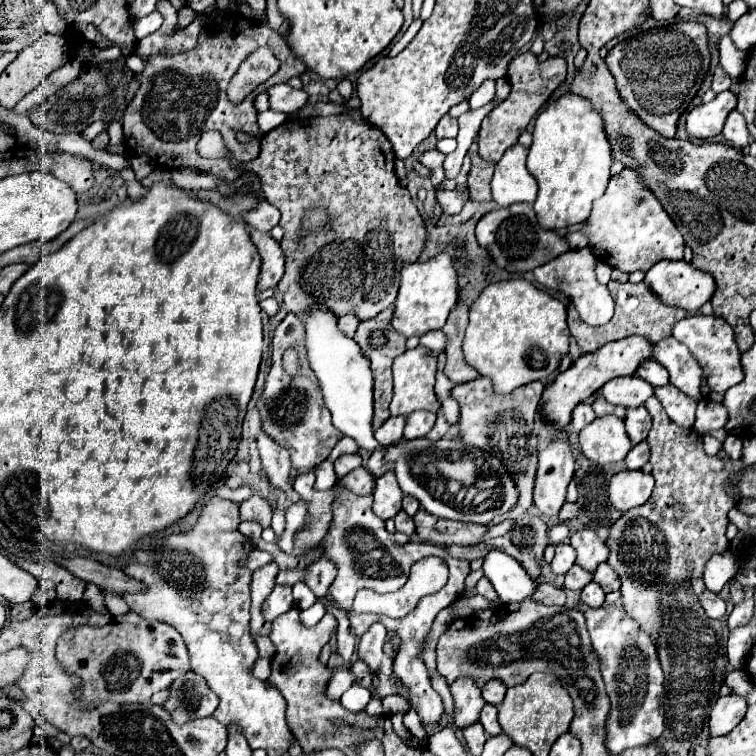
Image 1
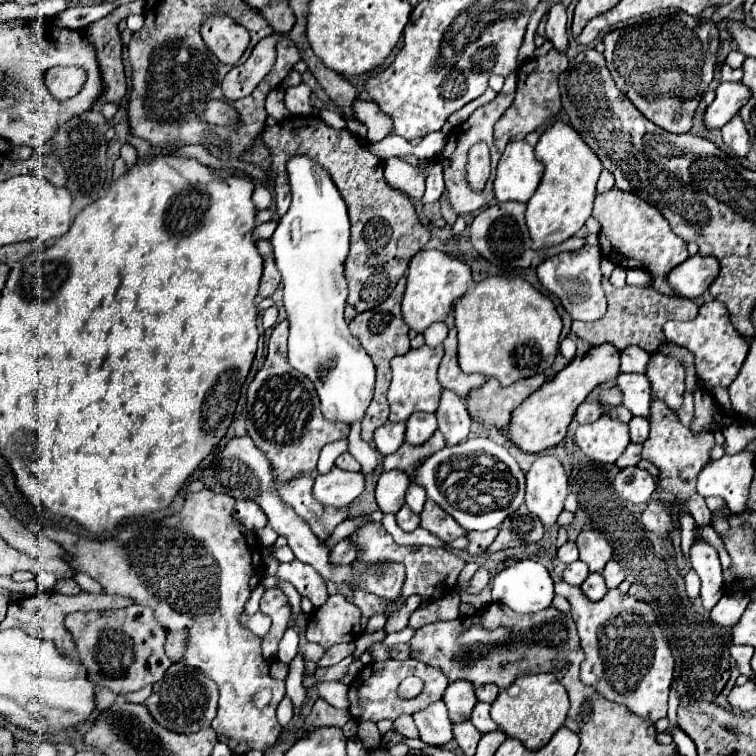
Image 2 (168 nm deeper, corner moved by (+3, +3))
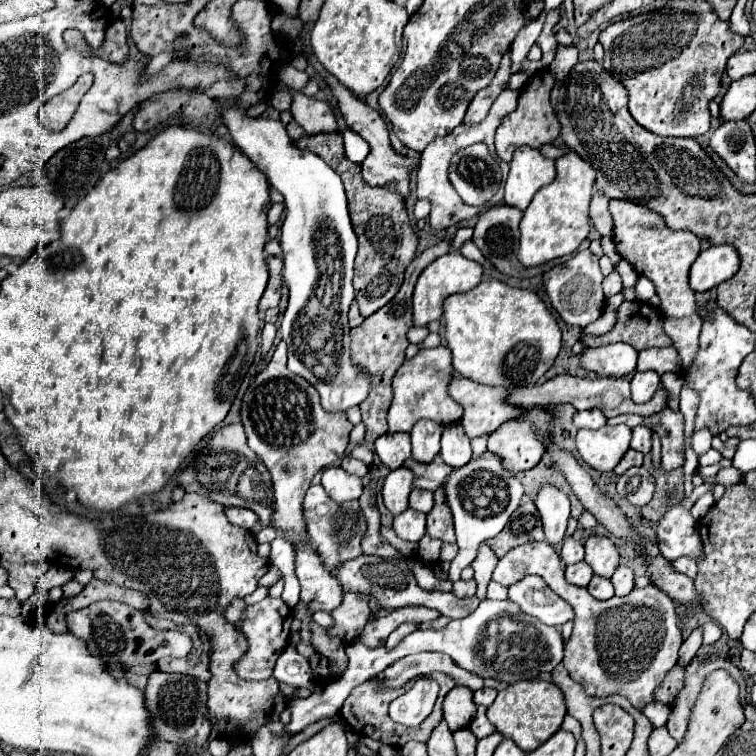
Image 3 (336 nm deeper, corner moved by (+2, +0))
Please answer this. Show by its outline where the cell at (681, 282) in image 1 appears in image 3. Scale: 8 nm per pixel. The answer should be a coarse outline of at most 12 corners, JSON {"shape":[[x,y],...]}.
{"shape":[[712,245],[690,269],[690,287],[708,291],[736,275],[732,245]]}

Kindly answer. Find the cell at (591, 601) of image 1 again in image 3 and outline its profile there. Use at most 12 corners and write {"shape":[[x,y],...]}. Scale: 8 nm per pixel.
{"shape":[[594,575],[588,583],[592,597],[614,597],[610,579]]}

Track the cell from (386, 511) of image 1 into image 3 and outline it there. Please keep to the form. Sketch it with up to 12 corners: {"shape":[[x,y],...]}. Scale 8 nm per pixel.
{"shape":[[394,469],[384,479],[382,497],[390,513],[408,509],[414,473]]}

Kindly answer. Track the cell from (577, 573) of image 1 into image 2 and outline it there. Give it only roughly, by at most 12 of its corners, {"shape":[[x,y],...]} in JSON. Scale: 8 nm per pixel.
{"shape":[[581,560],[565,568],[563,580],[571,586],[585,582],[589,568]]}

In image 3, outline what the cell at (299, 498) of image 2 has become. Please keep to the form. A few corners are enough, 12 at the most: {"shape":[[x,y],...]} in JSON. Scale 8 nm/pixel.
{"shape":[[320,485],[304,497],[304,521],[334,573],[362,555],[358,501],[338,505]]}

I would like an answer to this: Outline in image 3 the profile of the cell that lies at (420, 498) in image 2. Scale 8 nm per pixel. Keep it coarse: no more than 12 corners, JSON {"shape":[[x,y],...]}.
{"shape":[[414,489],[410,507],[428,513],[434,507],[432,493]]}

